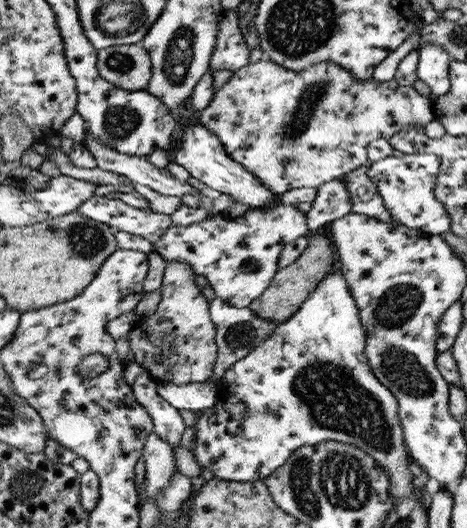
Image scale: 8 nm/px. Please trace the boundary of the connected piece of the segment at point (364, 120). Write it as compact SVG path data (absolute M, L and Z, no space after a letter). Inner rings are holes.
M258 61L250 63L248 66L242 67L238 72L234 72L228 83L215 90L214 97L210 100L208 107L201 111L199 122L206 127L208 131L214 132L219 137L219 141L223 143L228 155L238 163L243 164L248 171L252 172L256 179L264 187L274 191L276 194L286 194L287 191L295 190L301 187L318 187L333 179L340 178L341 175L354 171L357 167L363 166L369 156L367 155L367 147L376 139L390 140L392 136L399 134L408 128L426 126L436 118L433 100L429 96L418 93L414 86L401 86L394 79L356 79L354 75L348 72L348 69L340 67L332 62L323 62L314 64L314 66L302 72L290 72L283 65L276 64L275 61Z

